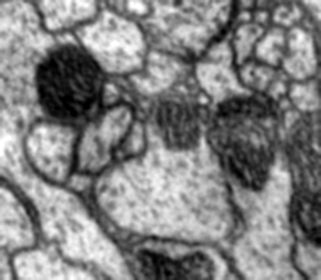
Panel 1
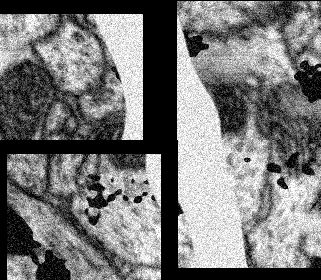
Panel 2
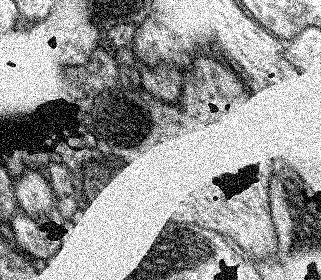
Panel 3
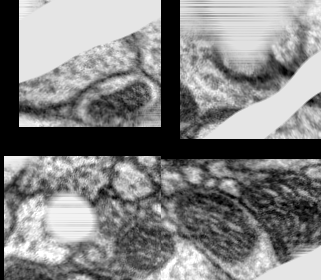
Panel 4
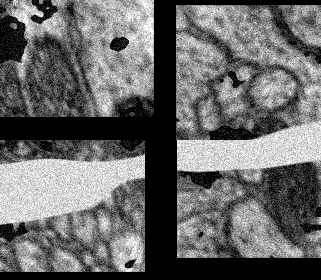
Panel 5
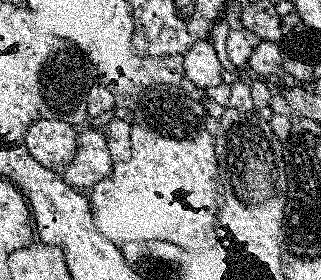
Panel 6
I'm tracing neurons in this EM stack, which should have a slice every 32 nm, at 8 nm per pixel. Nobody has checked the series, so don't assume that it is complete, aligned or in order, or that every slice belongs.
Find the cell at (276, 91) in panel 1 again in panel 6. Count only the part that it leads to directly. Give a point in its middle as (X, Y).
(262, 96)

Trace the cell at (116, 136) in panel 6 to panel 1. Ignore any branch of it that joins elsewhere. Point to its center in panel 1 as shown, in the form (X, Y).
(133, 144)

